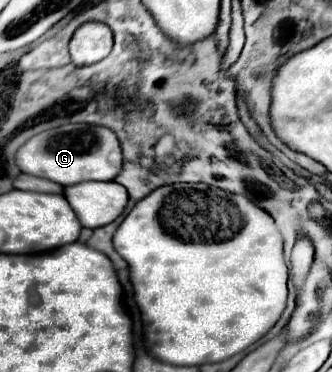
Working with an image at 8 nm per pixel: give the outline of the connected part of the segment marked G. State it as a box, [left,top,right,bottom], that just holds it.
[17,125,123,187]

